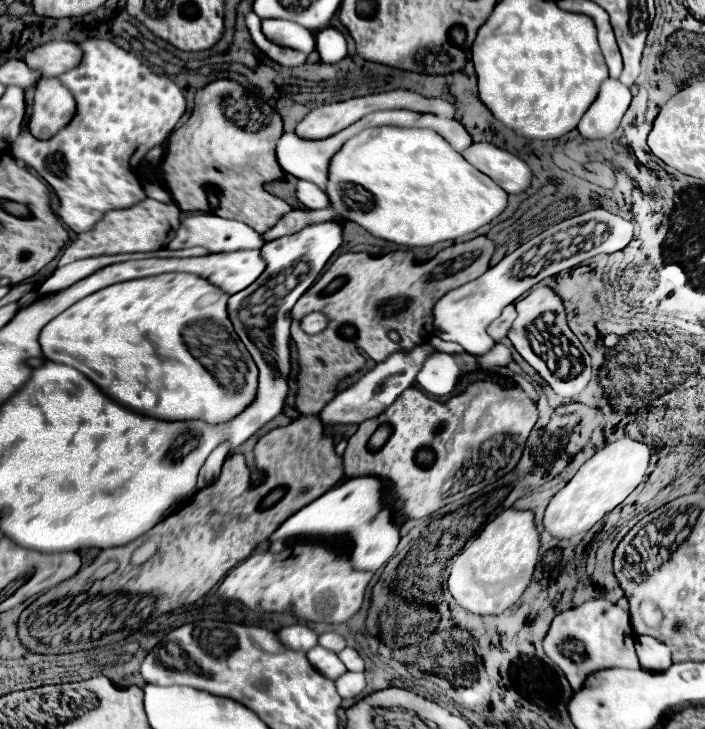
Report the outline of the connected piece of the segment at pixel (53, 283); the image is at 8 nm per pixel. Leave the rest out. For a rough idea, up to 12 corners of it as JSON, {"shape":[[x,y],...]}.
{"shape":[[135,254],[93,256],[59,266],[39,294],[59,292],[103,266],[139,258]]}

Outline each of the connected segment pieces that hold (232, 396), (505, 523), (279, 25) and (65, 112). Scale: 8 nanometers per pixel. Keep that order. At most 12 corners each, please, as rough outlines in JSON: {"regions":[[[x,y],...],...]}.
{"regions":[[[107,286],[43,360],[159,420],[227,424],[259,370],[221,288]],[[507,508],[455,556],[471,614],[519,600],[537,562],[533,512]],[[261,20],[267,40],[305,54],[315,50],[311,30],[291,20]],[[57,78],[39,80],[29,132],[55,136],[75,114]]]}

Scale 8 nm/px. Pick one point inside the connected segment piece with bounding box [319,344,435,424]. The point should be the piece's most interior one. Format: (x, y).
(376, 391)

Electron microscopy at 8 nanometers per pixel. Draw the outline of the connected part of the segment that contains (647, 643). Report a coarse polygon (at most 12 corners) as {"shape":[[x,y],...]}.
{"shape":[[637,636],[641,668],[663,672],[673,664],[669,646]]}

